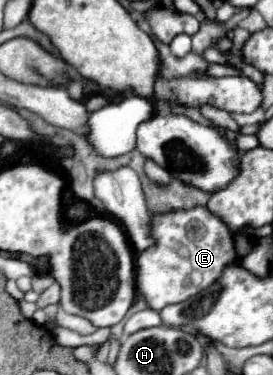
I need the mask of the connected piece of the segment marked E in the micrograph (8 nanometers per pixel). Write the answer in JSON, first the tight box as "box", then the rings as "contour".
{"box":[136,205,240,311],"contour":[[[198,205],[192,209],[156,213],[150,225],[154,245],[140,251],[136,259],[136,293],[146,299],[150,309],[160,311],[170,303],[186,301],[218,281],[228,265],[240,261],[234,249],[234,235],[218,215],[208,211],[208,207]]]}

